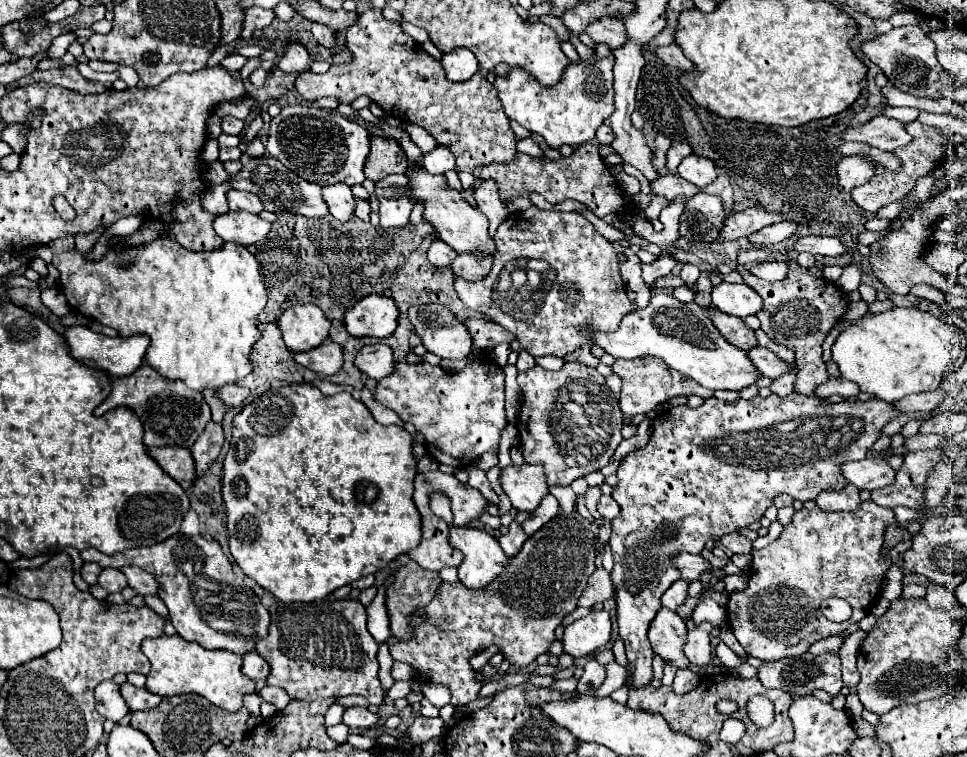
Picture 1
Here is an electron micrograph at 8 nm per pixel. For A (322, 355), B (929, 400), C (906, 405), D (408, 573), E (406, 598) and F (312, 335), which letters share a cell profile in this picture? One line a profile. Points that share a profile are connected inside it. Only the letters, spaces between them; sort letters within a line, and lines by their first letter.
A
B C
D E
F

